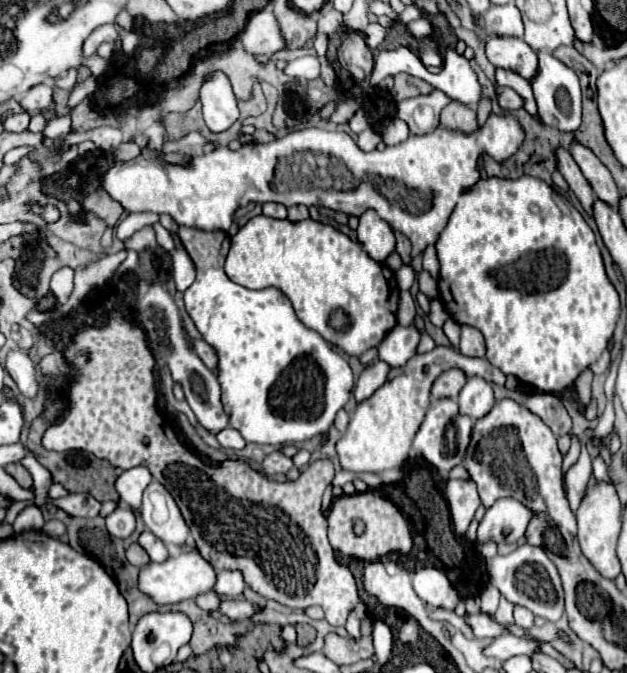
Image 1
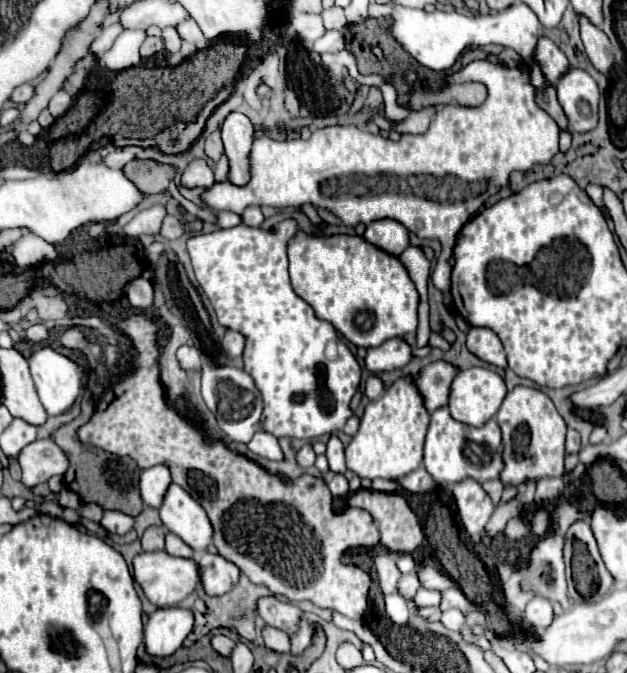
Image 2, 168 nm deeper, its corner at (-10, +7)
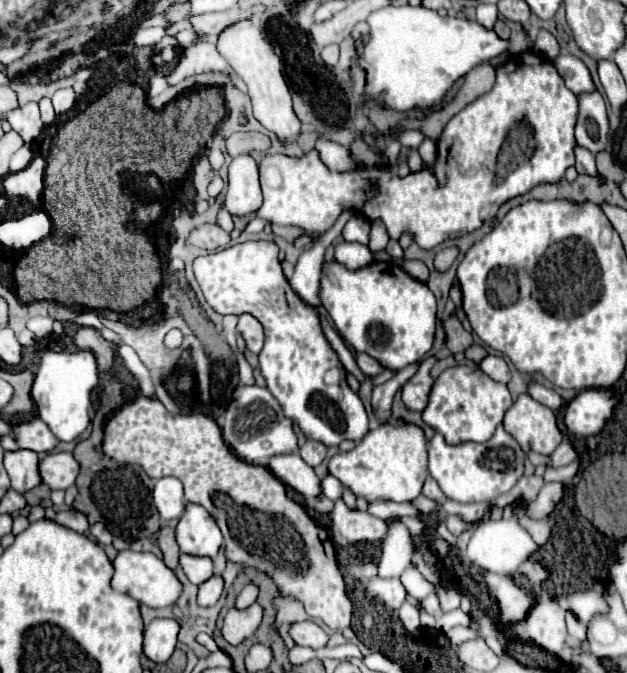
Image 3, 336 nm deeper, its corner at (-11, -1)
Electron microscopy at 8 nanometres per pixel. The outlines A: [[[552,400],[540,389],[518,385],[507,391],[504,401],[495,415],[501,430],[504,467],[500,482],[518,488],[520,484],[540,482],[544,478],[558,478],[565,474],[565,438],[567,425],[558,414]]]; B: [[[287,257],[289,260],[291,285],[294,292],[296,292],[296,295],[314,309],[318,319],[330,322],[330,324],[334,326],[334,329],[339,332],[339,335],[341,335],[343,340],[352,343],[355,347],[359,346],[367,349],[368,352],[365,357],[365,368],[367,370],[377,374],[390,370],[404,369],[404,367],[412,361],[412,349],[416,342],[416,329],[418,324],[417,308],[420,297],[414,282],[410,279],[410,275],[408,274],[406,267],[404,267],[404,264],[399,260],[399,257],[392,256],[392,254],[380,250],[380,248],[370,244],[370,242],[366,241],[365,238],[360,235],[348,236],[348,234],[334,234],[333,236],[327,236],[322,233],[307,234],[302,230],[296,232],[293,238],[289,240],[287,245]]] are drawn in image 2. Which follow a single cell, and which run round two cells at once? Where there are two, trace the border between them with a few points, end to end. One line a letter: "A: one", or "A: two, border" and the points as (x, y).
A: one
B: two, border (413, 346), (403, 337), (395, 336), (389, 337), (380, 345), (367, 349)

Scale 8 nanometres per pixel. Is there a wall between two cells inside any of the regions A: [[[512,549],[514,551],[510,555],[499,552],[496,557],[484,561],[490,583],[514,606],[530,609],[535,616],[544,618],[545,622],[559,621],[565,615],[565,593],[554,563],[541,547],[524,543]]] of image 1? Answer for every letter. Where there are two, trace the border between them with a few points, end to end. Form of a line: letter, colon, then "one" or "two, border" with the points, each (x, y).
A: one

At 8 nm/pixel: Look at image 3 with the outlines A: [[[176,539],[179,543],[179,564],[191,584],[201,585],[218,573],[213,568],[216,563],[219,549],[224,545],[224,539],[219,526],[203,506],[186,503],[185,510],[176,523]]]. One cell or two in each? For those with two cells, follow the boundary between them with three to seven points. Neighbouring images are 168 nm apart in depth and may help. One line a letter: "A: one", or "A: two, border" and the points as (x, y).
A: two, border (180, 553), (211, 557), (215, 560)

